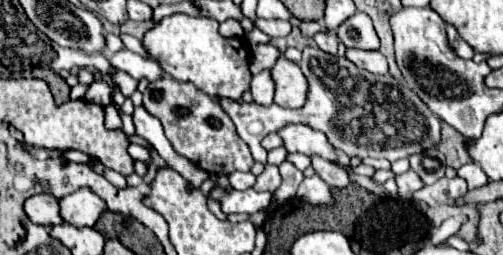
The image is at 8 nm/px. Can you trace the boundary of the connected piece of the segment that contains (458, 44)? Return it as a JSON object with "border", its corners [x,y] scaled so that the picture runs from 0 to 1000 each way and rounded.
{"border":[[[891,94],[891,102],[887,102],[887,125],[891,125],[891,173],[895,173],[895,188],[899,188],[915,227],[938,227],[938,220],[942,220],[938,180],[926,173],[926,165],[911,141],[911,125],[907,125],[903,102]]]}

